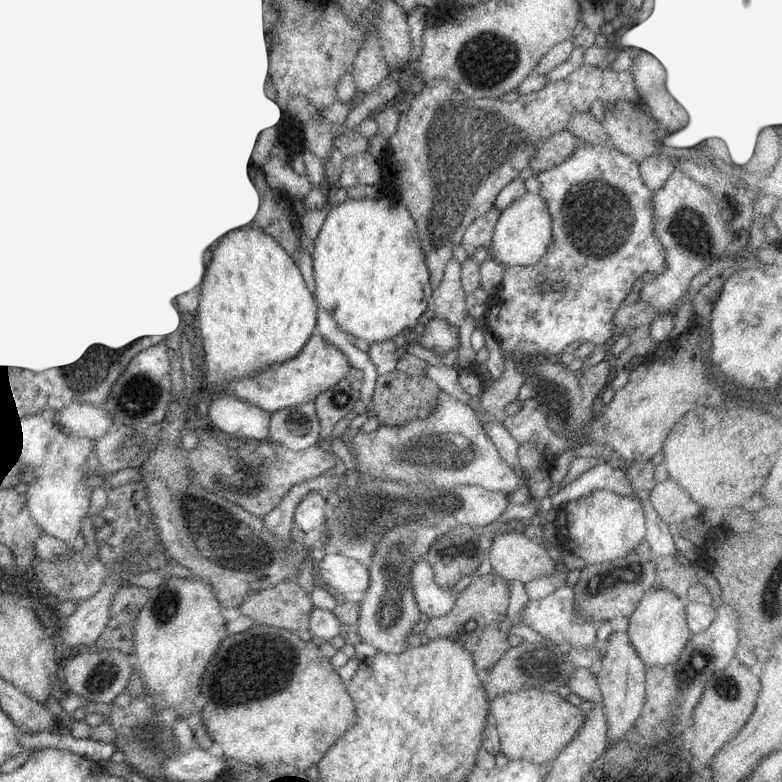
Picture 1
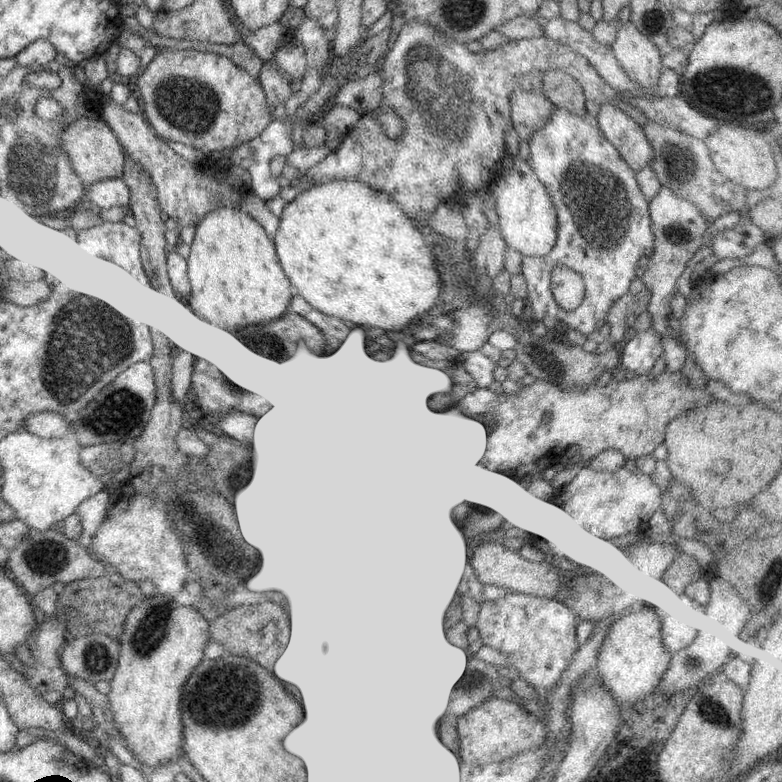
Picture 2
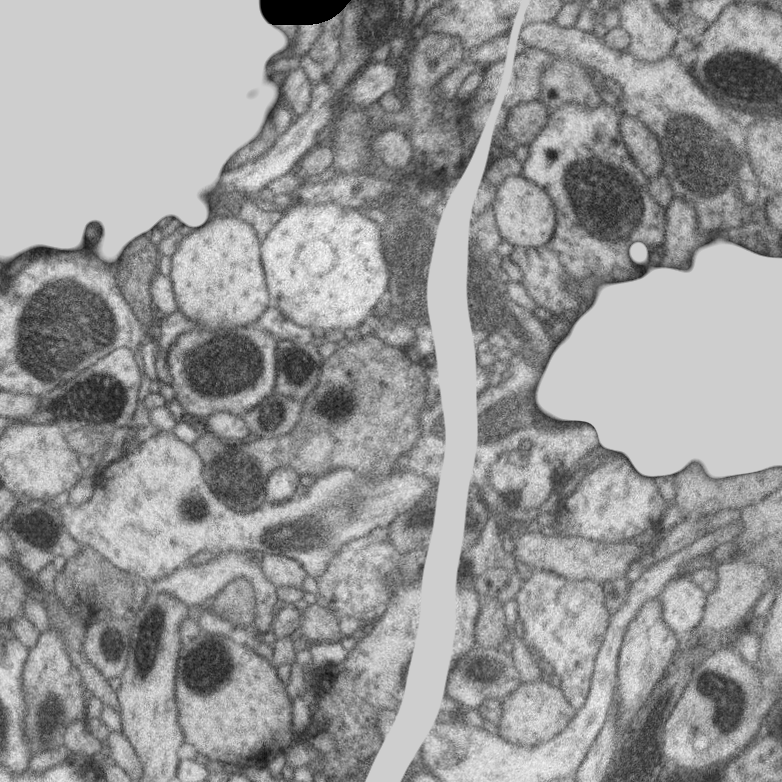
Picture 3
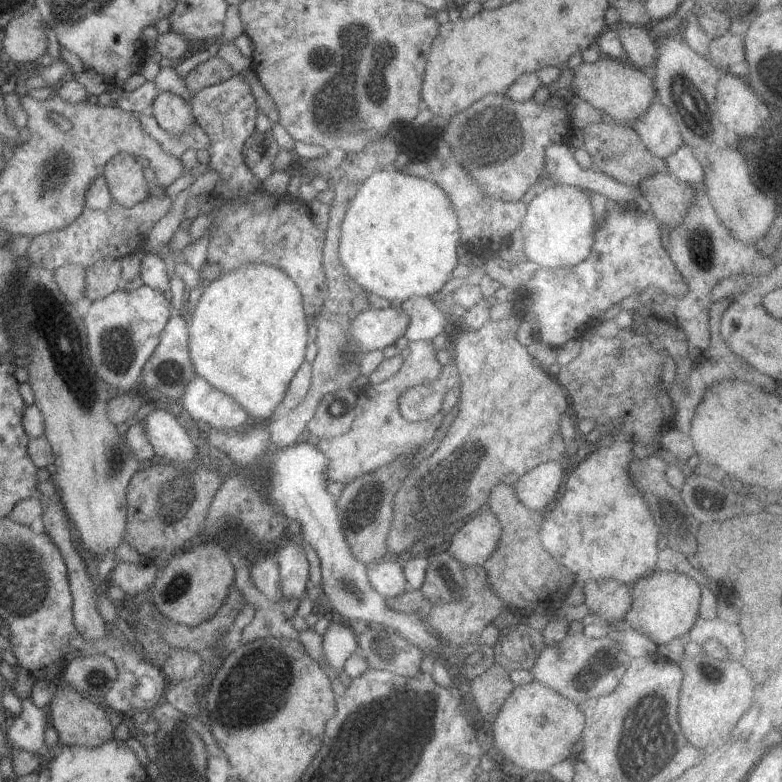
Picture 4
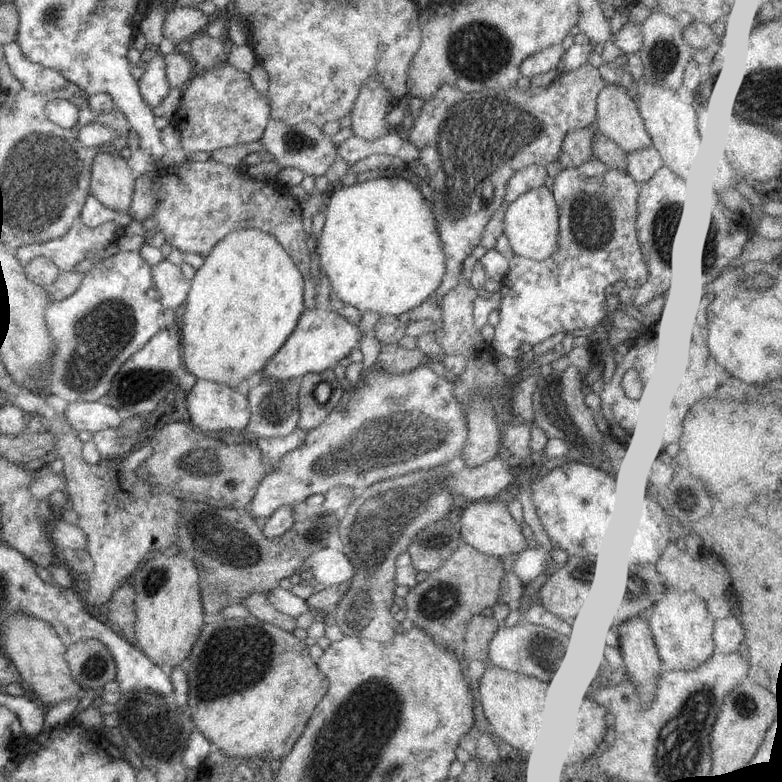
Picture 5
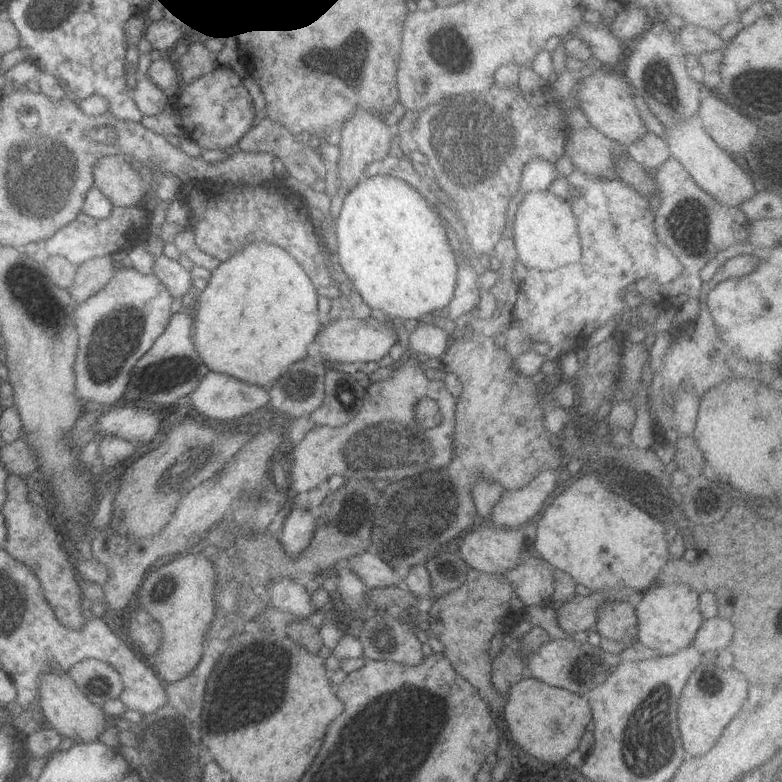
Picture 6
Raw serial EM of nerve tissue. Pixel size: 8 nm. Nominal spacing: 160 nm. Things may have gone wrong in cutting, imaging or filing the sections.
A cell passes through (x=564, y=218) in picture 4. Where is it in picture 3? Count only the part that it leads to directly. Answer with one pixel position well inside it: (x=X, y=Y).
(x=525, y=214)

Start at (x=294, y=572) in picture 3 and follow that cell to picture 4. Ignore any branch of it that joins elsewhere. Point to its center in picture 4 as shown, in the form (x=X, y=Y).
(x=387, y=578)

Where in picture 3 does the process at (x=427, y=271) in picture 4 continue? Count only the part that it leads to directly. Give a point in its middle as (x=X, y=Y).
(x=322, y=265)

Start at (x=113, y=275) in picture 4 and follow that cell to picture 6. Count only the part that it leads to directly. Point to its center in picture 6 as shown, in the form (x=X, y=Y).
(x=92, y=277)

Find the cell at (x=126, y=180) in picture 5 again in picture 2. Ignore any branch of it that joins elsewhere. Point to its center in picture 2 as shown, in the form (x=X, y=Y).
(x=93, y=151)

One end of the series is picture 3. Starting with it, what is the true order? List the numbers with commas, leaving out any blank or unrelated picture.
3, 2, 1, 5, 6, 4

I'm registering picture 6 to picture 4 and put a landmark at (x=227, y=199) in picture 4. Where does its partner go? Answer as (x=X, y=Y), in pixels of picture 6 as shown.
(x=226, y=196)

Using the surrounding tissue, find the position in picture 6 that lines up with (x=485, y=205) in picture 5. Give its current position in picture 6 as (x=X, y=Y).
(x=480, y=212)

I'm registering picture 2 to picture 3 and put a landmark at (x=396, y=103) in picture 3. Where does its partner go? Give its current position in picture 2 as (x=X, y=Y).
(x=385, y=69)

